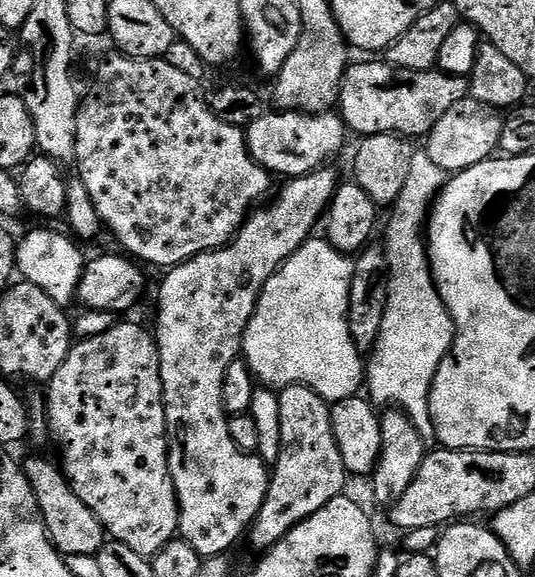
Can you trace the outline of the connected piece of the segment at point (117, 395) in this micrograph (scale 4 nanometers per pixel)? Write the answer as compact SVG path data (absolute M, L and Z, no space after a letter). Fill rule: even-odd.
M119 321L100 336L75 341L64 364L60 364L60 372L56 372L47 390L50 391L44 394L44 401L46 417L50 419L50 438L58 445L57 457L60 459L62 474L68 480L72 492L76 492L76 496L80 496L80 500L84 500L84 504L96 512L96 520L100 520L102 529L113 541L128 544L128 548L132 548L132 552L140 552L140 556L153 558L156 552L160 552L160 548L164 548L164 544L171 542L178 534L178 497L170 475L170 440L166 437L166 409L162 399L160 356L155 335L151 331L149 334L144 327L137 326L134 322Z

